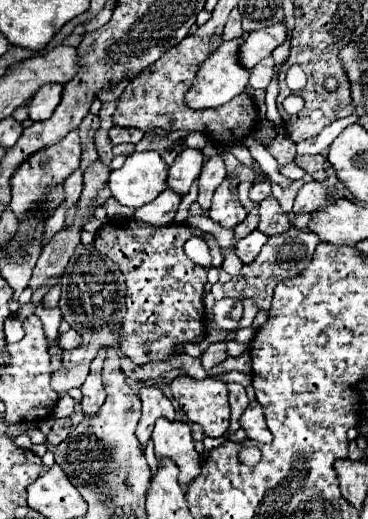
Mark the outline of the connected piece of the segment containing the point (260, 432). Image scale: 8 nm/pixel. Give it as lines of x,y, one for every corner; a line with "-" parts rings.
250,401
250,405
244,409
240,417
240,427
246,431
248,439
254,439
259,443
272,443
272,435
266,427
266,419
258,401

